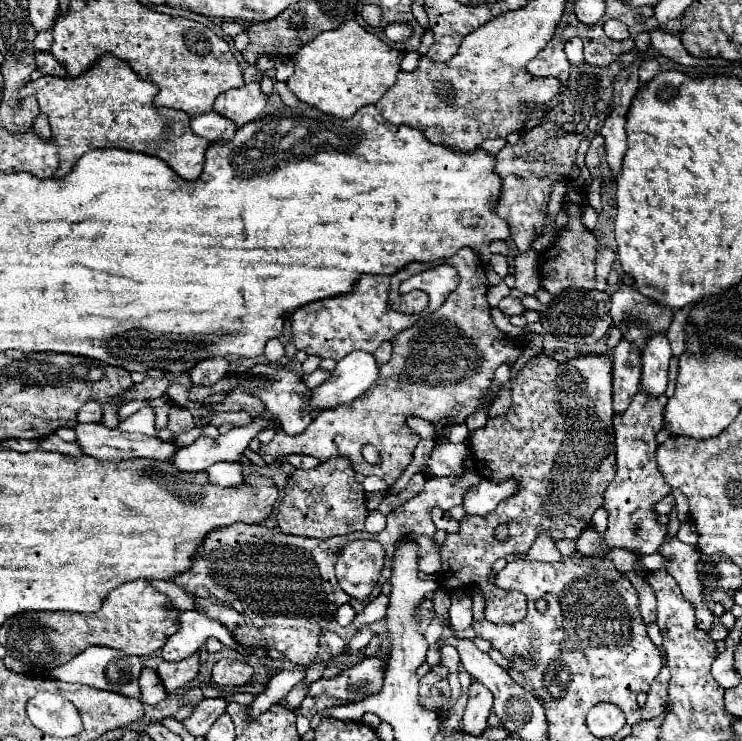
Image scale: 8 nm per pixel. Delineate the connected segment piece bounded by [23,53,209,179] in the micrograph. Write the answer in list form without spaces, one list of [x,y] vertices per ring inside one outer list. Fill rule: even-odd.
[[[111,53],[101,55],[91,69],[81,73],[79,77],[53,77],[45,75],[35,81],[31,81],[25,91],[25,95],[37,95],[39,109],[49,117],[51,123],[51,133],[57,139],[59,145],[59,169],[55,175],[63,177],[73,169],[73,165],[79,161],[81,155],[87,153],[87,145],[91,149],[101,149],[101,147],[117,147],[117,149],[127,149],[127,151],[141,151],[147,155],[155,155],[163,161],[169,163],[169,167],[179,173],[183,179],[197,179],[203,171],[205,165],[205,151],[209,147],[209,141],[203,137],[195,135],[189,127],[189,115],[185,111],[177,109],[167,109],[167,107],[155,107],[153,97],[157,95],[157,85],[151,81],[145,81],[137,77],[137,73],[129,67],[127,61],[121,61],[113,57]]]

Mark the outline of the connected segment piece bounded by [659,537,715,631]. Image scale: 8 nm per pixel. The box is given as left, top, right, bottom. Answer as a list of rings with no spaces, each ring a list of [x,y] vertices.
[[[665,537],[659,547],[659,553],[665,557],[665,571],[675,577],[687,601],[693,601],[697,609],[697,627],[709,631],[713,623],[713,613],[707,609],[703,599],[703,585],[697,575],[699,551],[691,545],[681,543],[677,537]]]

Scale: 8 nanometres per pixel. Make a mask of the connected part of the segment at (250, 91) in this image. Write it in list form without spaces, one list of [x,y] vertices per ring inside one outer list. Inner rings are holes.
[[[245,83],[239,89],[229,89],[221,93],[215,101],[215,111],[233,119],[235,125],[245,125],[249,121],[255,121],[267,103],[267,95],[261,91],[261,83]]]

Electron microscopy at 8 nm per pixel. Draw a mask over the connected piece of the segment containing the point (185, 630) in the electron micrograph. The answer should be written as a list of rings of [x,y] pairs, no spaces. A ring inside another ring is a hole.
[[[179,611],[179,631],[169,637],[169,641],[161,649],[161,657],[165,661],[179,661],[195,651],[199,651],[205,641],[215,635],[225,647],[237,647],[237,641],[231,637],[231,633],[213,619],[207,619],[205,615],[197,611]]]

